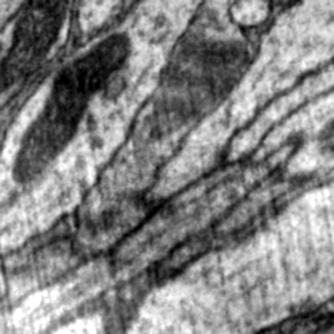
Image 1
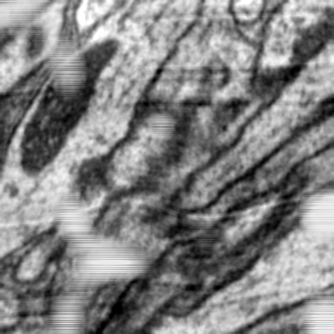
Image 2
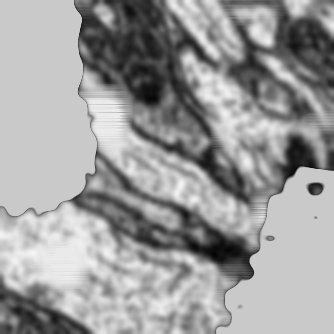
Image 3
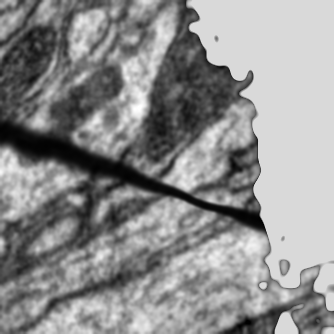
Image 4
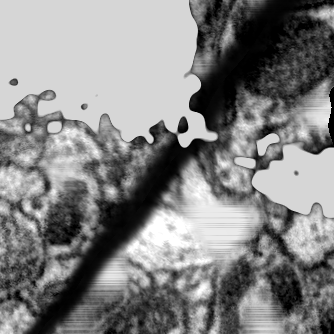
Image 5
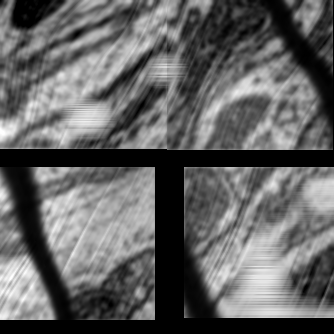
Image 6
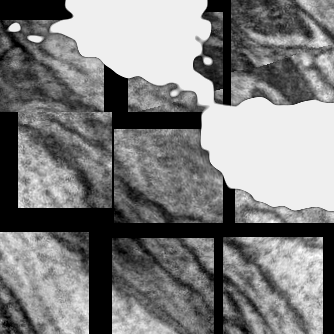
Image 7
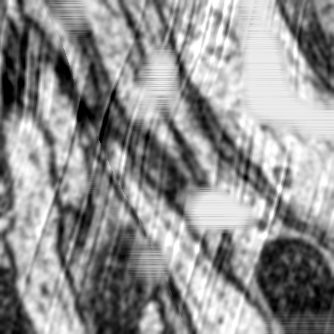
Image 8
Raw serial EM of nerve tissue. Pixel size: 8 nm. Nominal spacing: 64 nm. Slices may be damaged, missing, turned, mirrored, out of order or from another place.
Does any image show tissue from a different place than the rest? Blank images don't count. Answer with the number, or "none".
5

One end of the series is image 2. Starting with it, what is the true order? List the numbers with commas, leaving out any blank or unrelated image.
2, 7, 1, 4, 6, 3, 8

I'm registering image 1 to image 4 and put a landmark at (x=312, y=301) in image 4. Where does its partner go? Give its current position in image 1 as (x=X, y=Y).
(x=302, y=321)

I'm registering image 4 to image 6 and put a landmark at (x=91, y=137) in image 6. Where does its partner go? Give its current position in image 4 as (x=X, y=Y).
(x=73, y=285)

